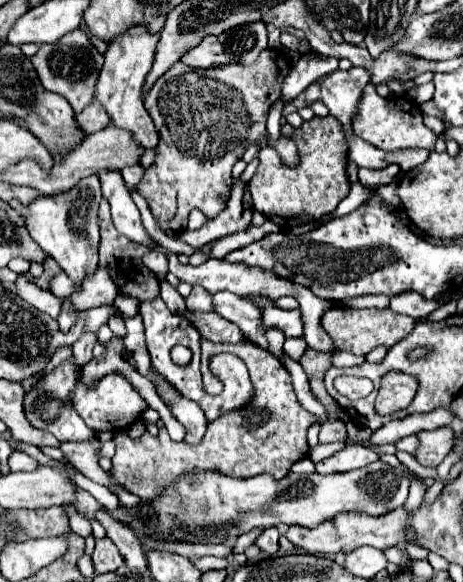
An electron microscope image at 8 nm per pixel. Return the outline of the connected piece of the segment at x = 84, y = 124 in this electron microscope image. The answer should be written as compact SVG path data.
M96 100L90 106L86 106L82 112L74 114L74 120L80 126L80 130L84 132L84 136L90 136L90 134L108 126L108 116Z

